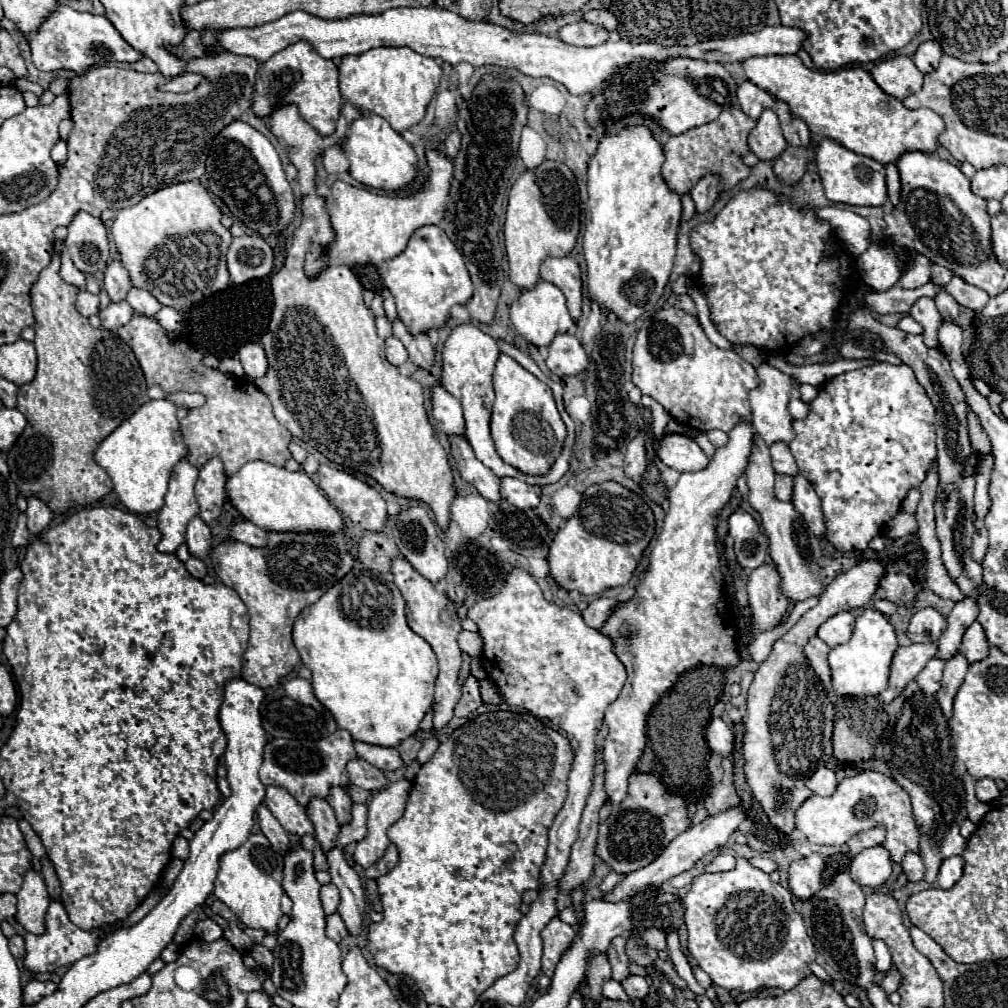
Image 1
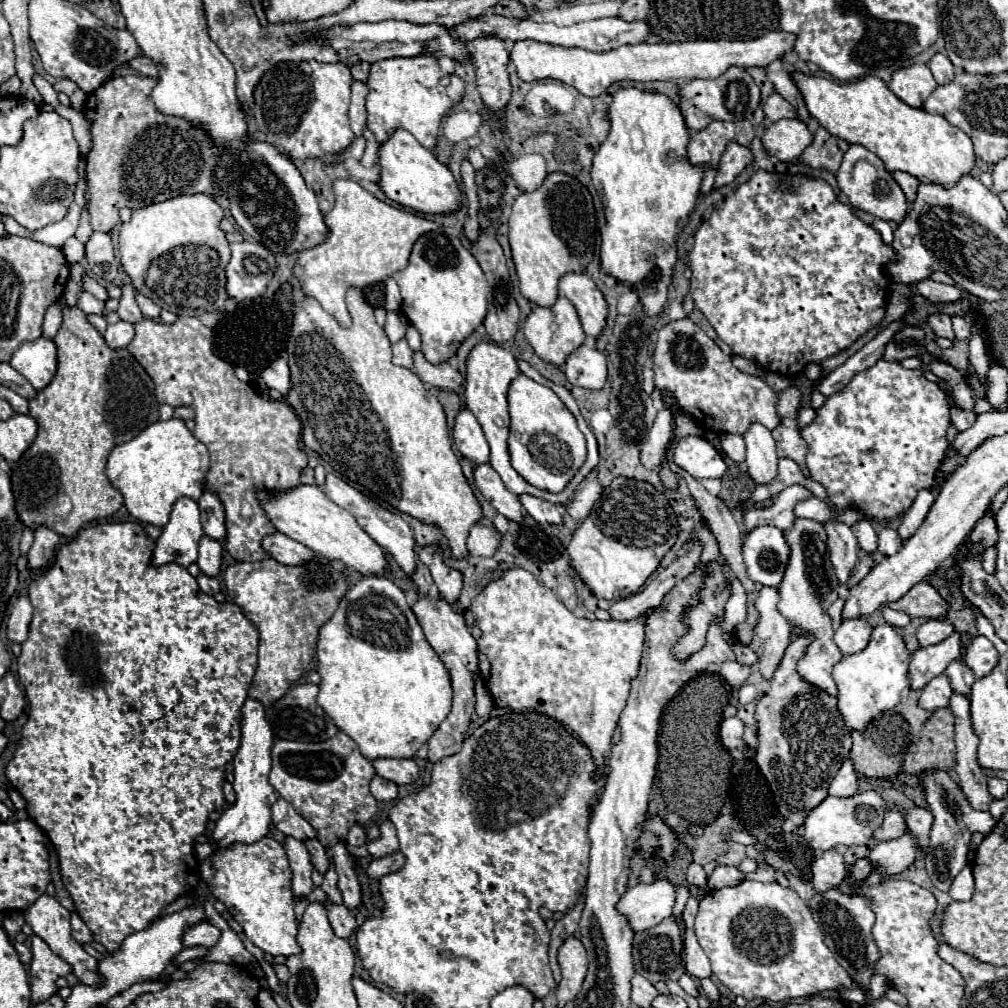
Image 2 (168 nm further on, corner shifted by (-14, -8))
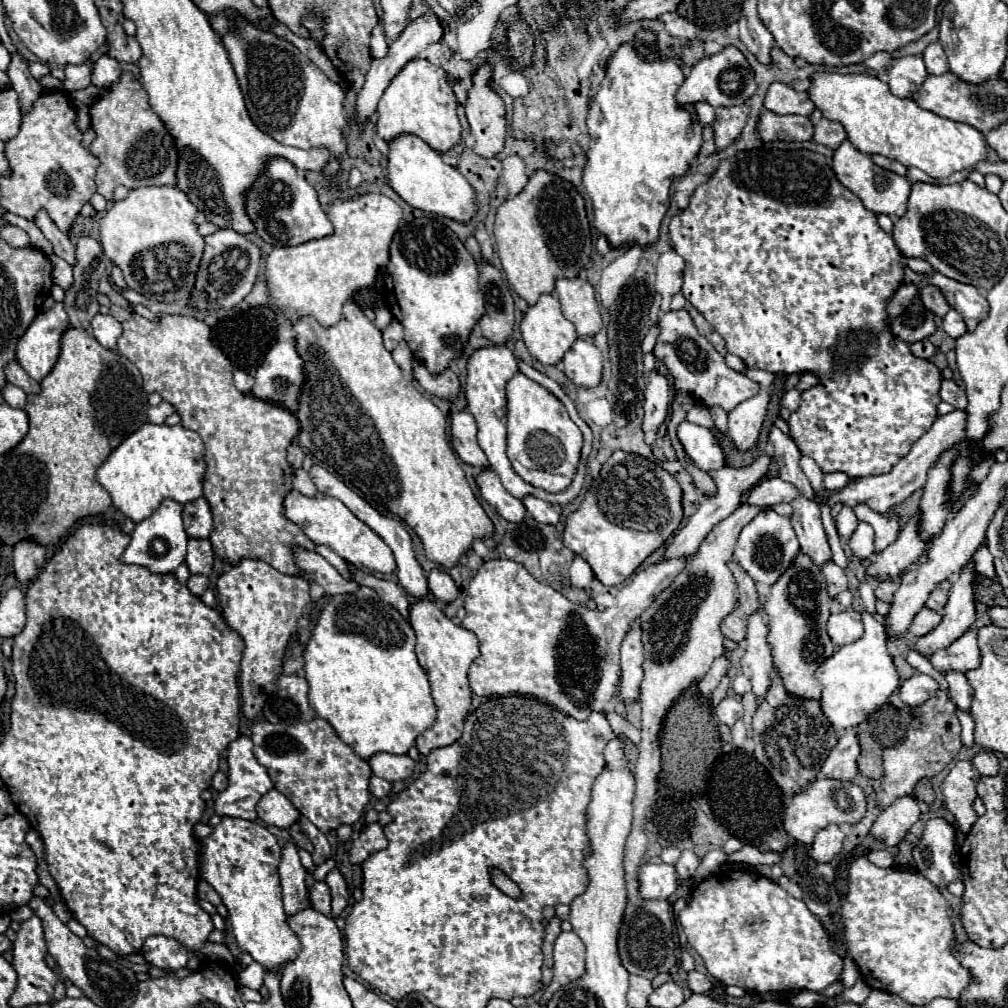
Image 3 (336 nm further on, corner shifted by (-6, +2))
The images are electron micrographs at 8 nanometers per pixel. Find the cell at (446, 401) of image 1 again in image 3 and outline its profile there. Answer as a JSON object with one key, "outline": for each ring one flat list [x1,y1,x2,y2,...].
{"outline":[[469,410,455,412,451,418,451,444,457,456,471,466,487,468,487,456,477,444,477,422]]}

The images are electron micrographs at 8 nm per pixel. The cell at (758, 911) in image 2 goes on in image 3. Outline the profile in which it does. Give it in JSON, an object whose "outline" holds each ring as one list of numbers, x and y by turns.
{"outline":[[729,870,703,880,693,890,687,908,679,914,679,922,691,948,703,958,707,972,723,984,733,984,747,992,821,992,839,980,843,970,843,958,829,948,827,932,807,910,805,902,789,896,773,880,753,872]]}

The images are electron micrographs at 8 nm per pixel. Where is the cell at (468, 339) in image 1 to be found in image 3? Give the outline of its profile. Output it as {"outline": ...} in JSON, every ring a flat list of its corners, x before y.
{"outline":[[485,346,485,348,479,348,475,350,469,360,467,360,467,382,465,382,465,398,467,398,467,410,475,416,477,420,477,426,479,426,479,446,483,448,483,452,487,454,489,458,489,466,499,474,503,486,507,492,511,492,513,496,517,498,523,498,523,494,535,494,537,498,543,498,551,504,559,504,559,506,565,506,569,502,573,502,577,498,577,494,581,492,581,486,583,486,583,480,585,480,585,462,587,462,587,456,591,452,591,428,579,418,577,410,575,410,575,404,569,402,565,404,571,420,579,426,579,430,583,432,583,438,585,438,585,444,583,444,583,450,581,450,581,462,577,466,577,472,575,472,575,478,571,482,571,486,559,494,551,494,551,492,545,492,541,488,535,488,531,484,527,484,523,478,519,478,519,474,515,474,515,470,511,468,511,462,505,454,505,406,507,406,507,400,505,400,505,384,507,380,517,374,517,358,513,356,513,352,507,348,507,346]]}

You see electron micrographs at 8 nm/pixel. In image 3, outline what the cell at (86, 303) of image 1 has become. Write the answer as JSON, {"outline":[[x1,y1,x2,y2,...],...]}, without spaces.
{"outline":[[49,254,49,260,51,264,55,266,55,284,59,284,63,290,69,290,73,286,73,272,71,272,71,266,67,262,63,262,59,256,55,254]]}

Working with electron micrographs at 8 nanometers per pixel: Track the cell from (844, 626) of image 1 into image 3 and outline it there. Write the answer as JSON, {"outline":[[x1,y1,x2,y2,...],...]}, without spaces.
{"outline":[[835,610,827,622,827,634,835,646,847,646,863,636,861,612,857,610]]}

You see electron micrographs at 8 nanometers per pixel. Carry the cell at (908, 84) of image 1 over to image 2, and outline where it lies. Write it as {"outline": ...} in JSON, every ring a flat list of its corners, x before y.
{"outline":[[913,64,909,68,901,68,893,72,893,78,889,82,889,90,913,108,921,108,935,88,937,82,925,64]]}

